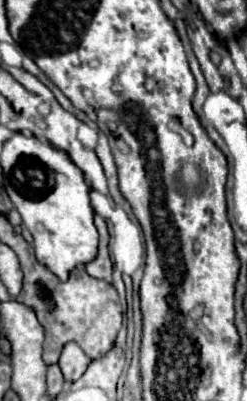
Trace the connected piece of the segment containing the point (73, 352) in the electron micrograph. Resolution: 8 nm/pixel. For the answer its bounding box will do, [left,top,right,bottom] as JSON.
[59,341,91,381]

